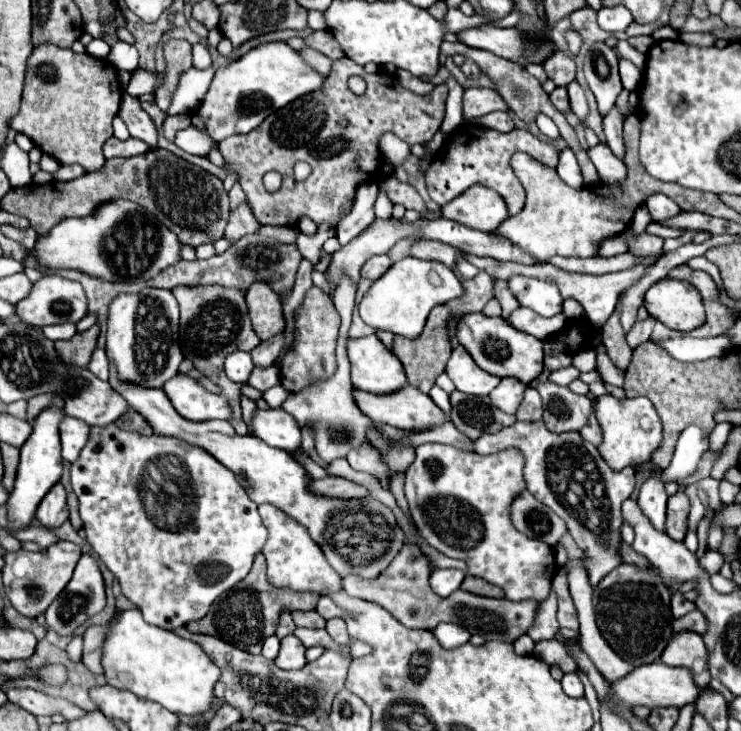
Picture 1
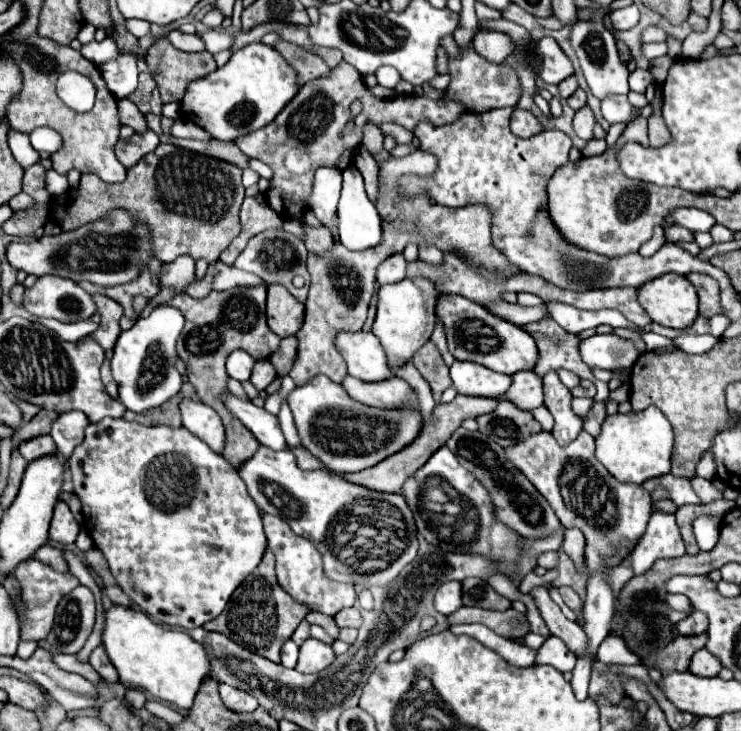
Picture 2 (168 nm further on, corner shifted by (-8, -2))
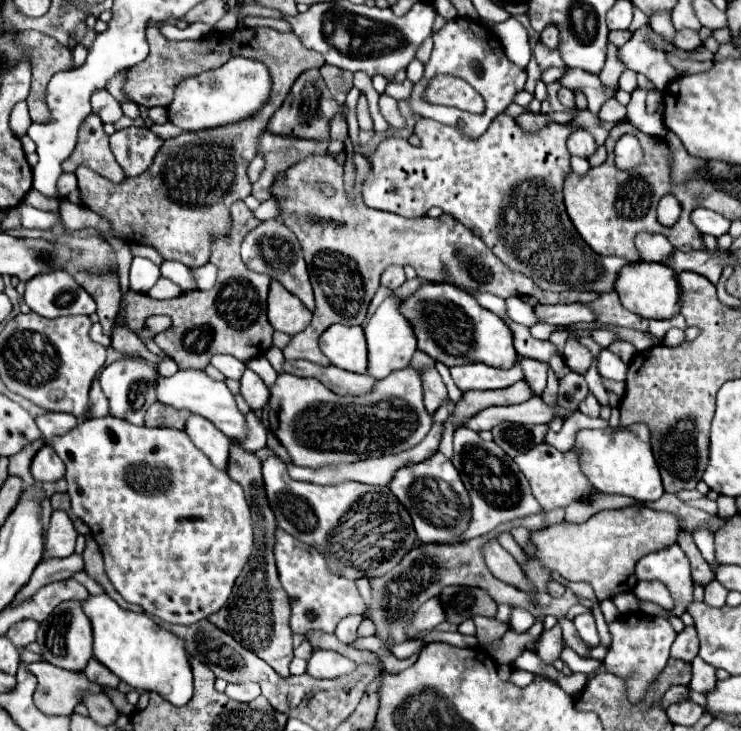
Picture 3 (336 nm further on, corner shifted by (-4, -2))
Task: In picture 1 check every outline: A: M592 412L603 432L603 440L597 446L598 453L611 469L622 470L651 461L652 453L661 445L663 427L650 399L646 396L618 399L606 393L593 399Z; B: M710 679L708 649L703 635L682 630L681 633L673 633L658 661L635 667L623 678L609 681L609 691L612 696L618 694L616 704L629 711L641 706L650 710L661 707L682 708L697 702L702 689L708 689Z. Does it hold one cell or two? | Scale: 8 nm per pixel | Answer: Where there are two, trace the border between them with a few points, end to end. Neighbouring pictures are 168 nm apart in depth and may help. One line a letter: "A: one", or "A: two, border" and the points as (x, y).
A: one
B: two, border (660, 659), (667, 665), (683, 666), (692, 676), (693, 681), (702, 688)

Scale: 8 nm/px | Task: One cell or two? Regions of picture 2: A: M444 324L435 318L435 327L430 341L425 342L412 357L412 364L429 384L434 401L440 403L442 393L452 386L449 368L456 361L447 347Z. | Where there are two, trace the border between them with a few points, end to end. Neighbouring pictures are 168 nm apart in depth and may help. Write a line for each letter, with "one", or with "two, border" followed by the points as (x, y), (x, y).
A: two, border (431, 339), (439, 354), (448, 368)

